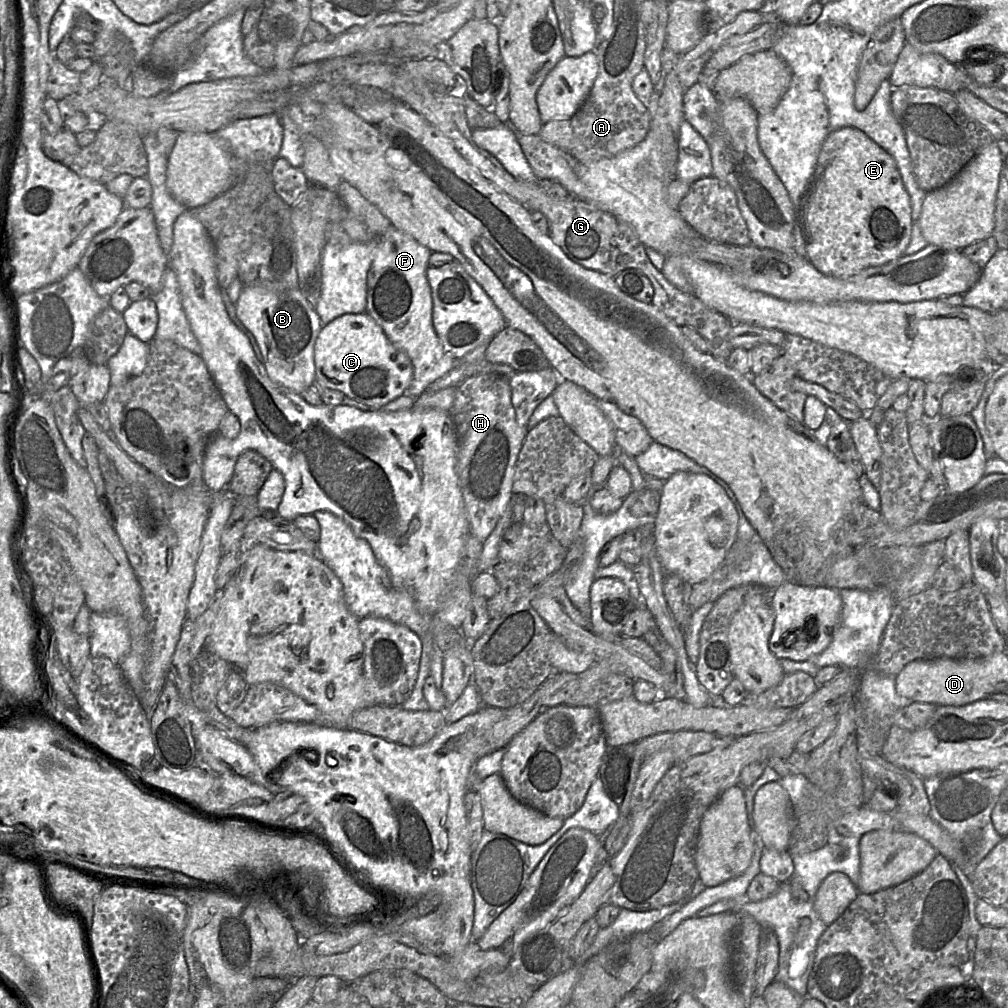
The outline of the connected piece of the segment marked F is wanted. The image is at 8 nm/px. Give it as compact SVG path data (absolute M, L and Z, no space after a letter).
M394 226L376 239L378 248L367 277L366 313L381 326L393 345L411 359L414 376L407 393L417 398L457 365L457 359L444 349L433 325L433 299L426 274L432 252Z

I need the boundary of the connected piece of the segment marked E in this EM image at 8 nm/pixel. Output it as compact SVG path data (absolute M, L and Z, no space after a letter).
M846 126L830 132L821 145L813 175L806 190L802 194L799 207L796 208L796 226L801 231L804 239L806 259L818 272L835 279L846 279L866 268L881 266L901 257L910 242L913 221L911 217L910 198L904 187L894 158L866 133L857 128Z

